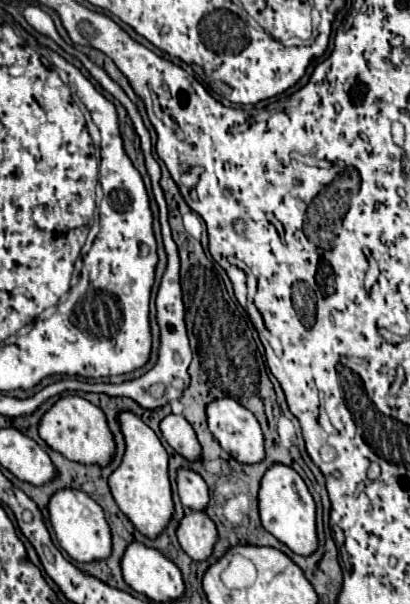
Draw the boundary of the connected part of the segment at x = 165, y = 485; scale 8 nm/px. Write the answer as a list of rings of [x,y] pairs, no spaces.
[[[121,411],[117,415],[117,421],[125,439],[125,455],[121,465],[109,475],[111,495],[117,501],[119,509],[129,517],[129,521],[133,521],[135,529],[139,529],[147,537],[157,537],[165,529],[173,513],[171,485],[167,475],[169,455],[155,431],[135,413]]]

